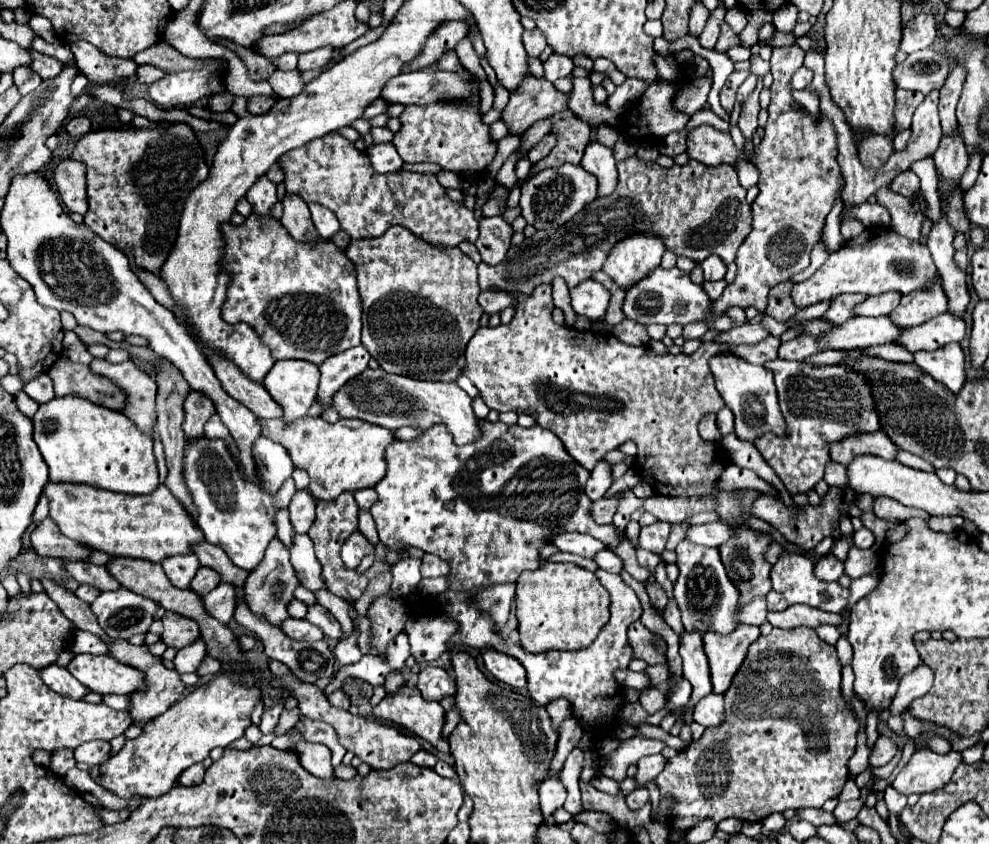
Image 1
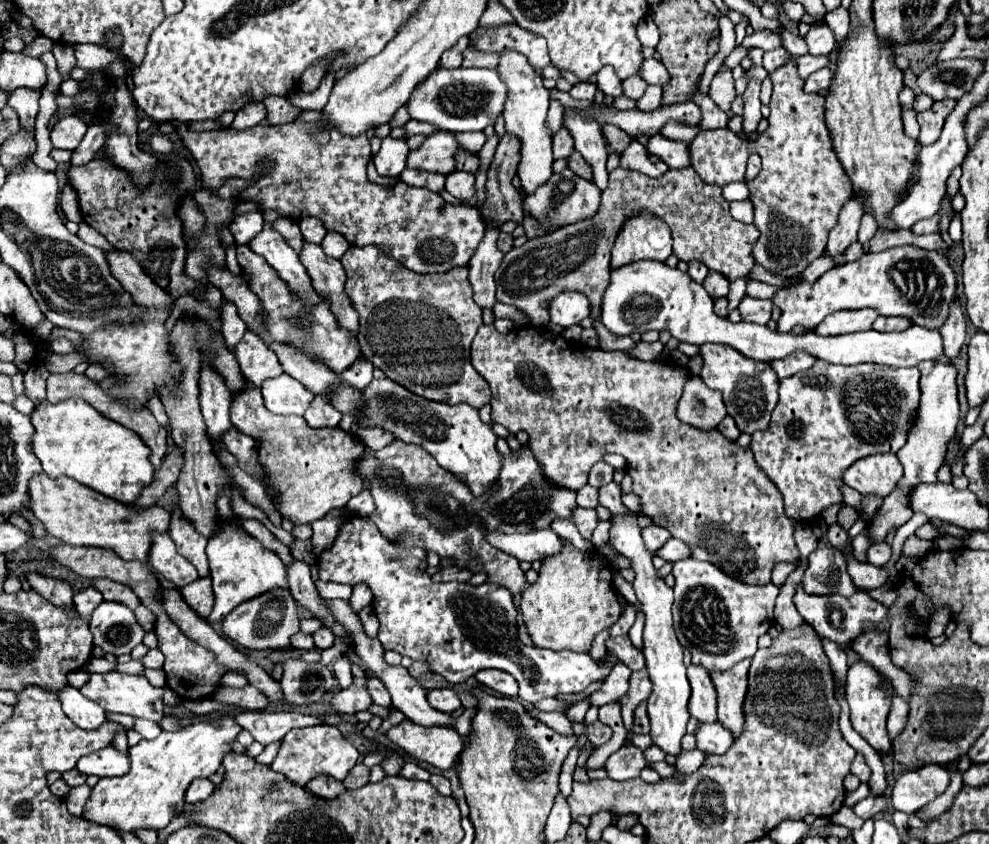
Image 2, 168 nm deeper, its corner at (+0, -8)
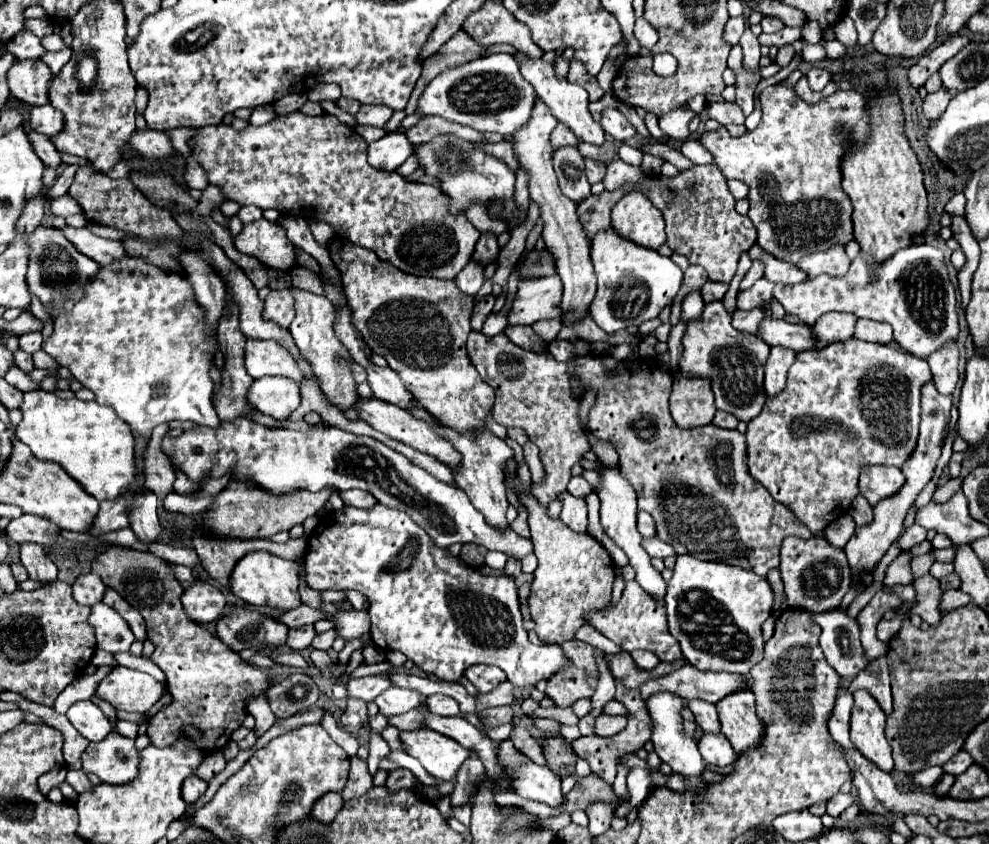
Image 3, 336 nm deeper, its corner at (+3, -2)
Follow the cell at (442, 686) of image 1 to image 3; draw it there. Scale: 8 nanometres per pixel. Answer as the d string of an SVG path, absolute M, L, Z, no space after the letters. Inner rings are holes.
M430 695L426 699L426 707L430 709L430 713L442 715L442 717L456 717L456 715L460 715L460 707L458 707L458 703L452 697Z

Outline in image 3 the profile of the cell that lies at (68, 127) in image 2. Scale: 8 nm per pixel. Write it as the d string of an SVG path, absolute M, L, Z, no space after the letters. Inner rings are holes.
M40 105L40 107L32 107L28 123L36 133L42 133L42 135L50 137L50 135L56 135L56 133L62 131L64 117L52 105Z

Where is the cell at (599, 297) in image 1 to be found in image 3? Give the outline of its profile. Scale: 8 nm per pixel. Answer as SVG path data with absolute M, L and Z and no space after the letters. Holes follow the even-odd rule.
M558 275L520 279L514 295L508 325L532 325L542 319L562 319L562 281Z

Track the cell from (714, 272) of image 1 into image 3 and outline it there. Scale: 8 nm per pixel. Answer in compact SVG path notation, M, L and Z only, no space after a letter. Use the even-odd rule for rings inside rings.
M706 281L704 287L700 289L700 295L702 295L704 303L710 303L710 301L722 301L722 297L726 295L726 291L728 291L728 285Z

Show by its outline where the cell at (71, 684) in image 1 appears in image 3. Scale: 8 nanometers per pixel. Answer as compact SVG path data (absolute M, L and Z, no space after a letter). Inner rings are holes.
M92 701L74 703L66 715L68 715L70 723L76 727L76 731L82 737L86 737L88 741L98 743L112 731L112 723L100 711L100 707L96 707Z

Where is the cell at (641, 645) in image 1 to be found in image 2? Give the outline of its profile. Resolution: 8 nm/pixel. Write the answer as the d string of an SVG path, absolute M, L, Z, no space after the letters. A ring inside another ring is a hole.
M629 635L607 639L607 649L609 649L609 653L613 653L619 661L623 661L631 671L641 671L641 669L645 669L645 657L643 657L641 649L637 649L637 647L631 643Z

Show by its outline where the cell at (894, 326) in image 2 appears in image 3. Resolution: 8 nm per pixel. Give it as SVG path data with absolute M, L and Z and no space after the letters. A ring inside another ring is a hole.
M858 319L854 337L862 341L872 341L872 343L882 343L888 345L892 341L892 327L886 323L870 321L870 319Z

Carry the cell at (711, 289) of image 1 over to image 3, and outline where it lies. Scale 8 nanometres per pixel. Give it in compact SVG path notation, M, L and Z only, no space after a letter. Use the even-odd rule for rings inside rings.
M720 301L708 303L702 311L702 317L692 321L682 337L684 353L678 367L684 377L708 377L716 395L716 407L748 423L762 411L766 401L762 381L770 347L764 341L758 341L758 337L734 329L730 317L732 315Z

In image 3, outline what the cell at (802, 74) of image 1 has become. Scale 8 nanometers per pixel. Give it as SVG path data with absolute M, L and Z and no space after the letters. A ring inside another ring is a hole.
M812 67L806 77L808 77L808 83L810 83L812 91L822 91L826 87L826 83L830 83L830 73L822 71L822 69L816 69L816 67Z

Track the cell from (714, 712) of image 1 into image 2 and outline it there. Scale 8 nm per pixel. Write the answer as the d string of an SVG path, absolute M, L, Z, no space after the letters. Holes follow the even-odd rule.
M703 723L697 729L695 737L697 737L697 747L707 755L721 755L733 743L733 735L729 735L729 731L721 727L721 723Z

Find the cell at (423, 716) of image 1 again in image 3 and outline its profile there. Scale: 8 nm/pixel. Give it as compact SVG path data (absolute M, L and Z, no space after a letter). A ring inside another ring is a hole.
M424 727L416 731L402 731L400 739L404 751L416 757L434 779L452 781L464 759L470 755L470 751L454 739L442 737L442 733L434 733Z

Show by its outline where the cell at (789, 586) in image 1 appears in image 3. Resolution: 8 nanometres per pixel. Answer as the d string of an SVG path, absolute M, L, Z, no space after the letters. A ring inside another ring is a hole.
M840 609L812 617L822 627L820 647L828 663L844 681L852 681L870 663L860 645L858 623Z

